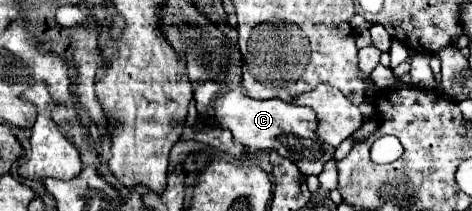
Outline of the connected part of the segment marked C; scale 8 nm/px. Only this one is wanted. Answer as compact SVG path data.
M204 82L194 86L194 100L200 114L208 114L212 110L212 116L206 116L206 122L212 126L220 126L232 132L234 142L244 144L248 150L278 150L278 154L290 158L296 162L302 174L320 174L322 172L322 160L320 158L308 158L296 150L298 140L316 140L316 112L312 108L302 108L292 102L282 102L280 98L272 100L254 100L248 94L244 94L242 84L222 84L222 82Z

